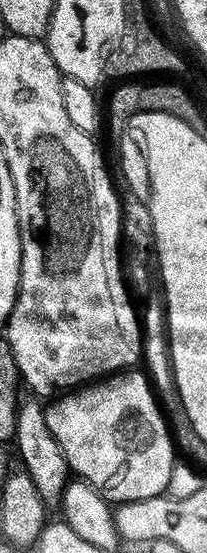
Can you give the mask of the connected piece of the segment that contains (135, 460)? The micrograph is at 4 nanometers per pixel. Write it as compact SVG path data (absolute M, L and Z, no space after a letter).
M128 368L64 393L45 406L45 421L49 423L49 432L53 432L53 440L57 440L61 452L65 452L68 471L76 479L97 488L97 492L112 504L149 500L158 494L167 494L167 485L177 461L177 446L168 419L164 411L163 414L159 411L155 394L141 371Z

